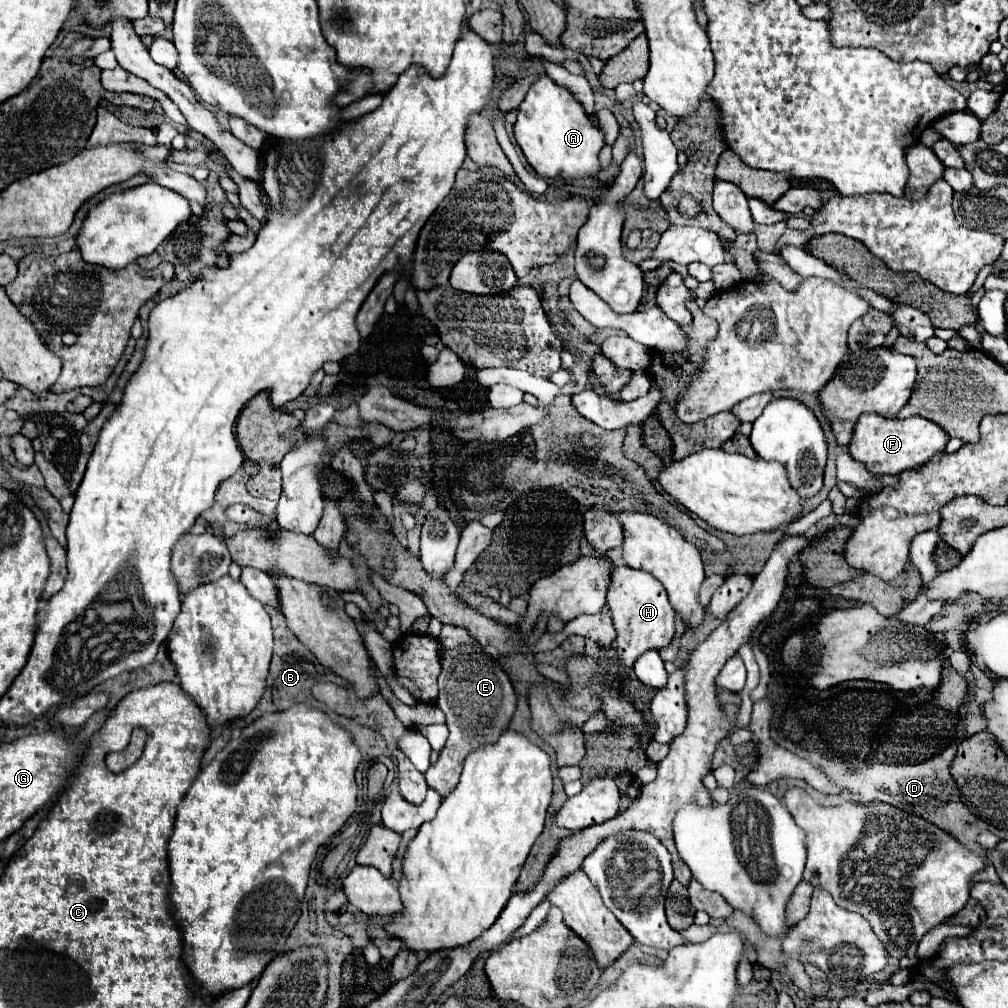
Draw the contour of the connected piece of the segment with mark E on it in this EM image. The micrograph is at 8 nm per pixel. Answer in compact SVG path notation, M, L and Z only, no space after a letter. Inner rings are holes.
M472 646L448 650L448 660L444 660L442 664L438 686L440 694L436 702L446 714L450 738L442 748L438 762L426 770L426 782L442 798L446 798L458 784L466 756L482 744L494 744L500 738L500 732L508 728L510 718L516 710L516 694L504 670ZM484 660L490 664L484 664Z

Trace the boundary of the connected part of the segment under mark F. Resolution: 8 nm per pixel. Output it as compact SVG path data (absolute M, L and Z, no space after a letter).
M862 414L854 426L848 452L854 460L862 462L872 474L902 474L908 468L926 464L934 454L942 452L948 444L948 434L930 420L924 418L906 418L906 420L888 420L876 414Z

